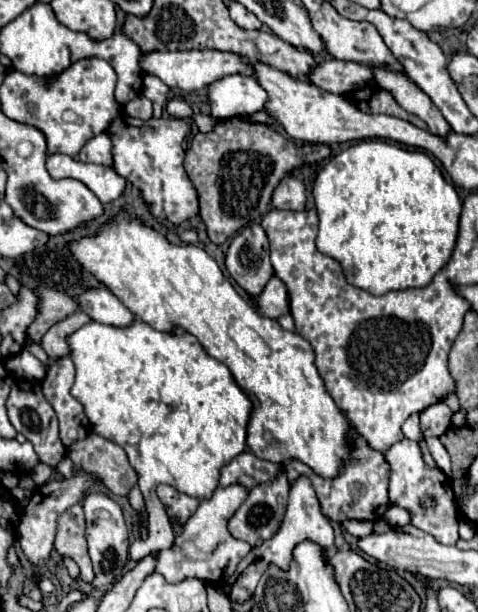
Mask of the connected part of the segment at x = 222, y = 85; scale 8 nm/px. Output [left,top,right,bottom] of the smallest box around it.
[209,75,269,119]

